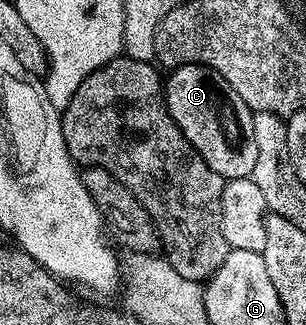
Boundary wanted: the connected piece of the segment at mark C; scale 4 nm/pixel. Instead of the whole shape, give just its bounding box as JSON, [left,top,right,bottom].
[163,64,258,182]

